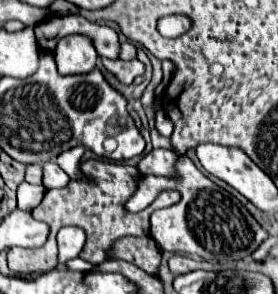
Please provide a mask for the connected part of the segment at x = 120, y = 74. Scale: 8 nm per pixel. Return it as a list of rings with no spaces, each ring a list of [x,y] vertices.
[[[101,59],[101,63],[103,63],[103,67],[105,67],[109,73],[113,73],[113,75],[115,75],[121,83],[125,83],[125,85],[133,83],[133,79],[139,77],[139,75],[143,75],[143,71],[145,71],[145,67],[143,67],[143,63],[141,63],[139,59],[131,59],[131,61]]]

